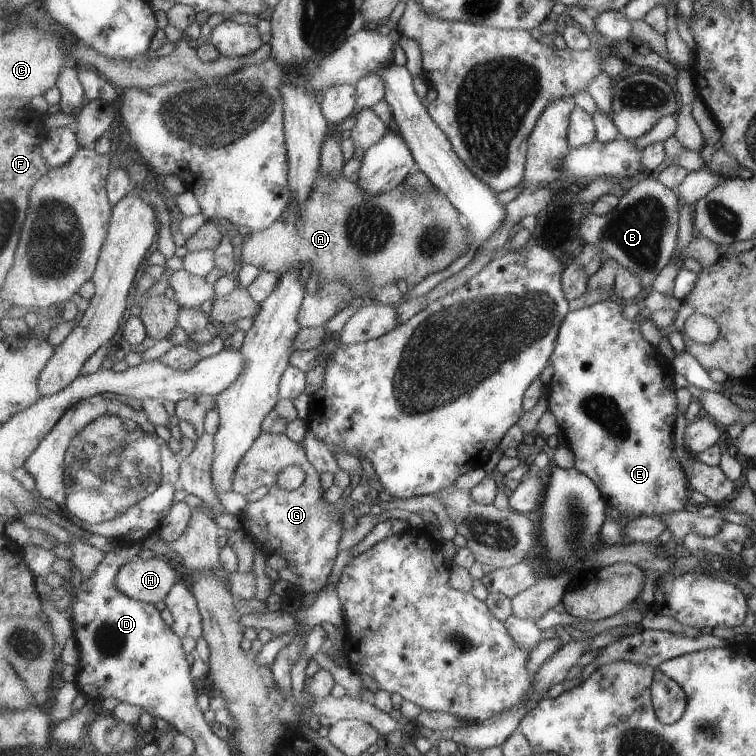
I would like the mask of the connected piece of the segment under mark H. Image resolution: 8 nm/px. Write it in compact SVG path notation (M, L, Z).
M135 557L121 567L115 582L124 595L153 605L164 601L179 580L180 576L165 560Z

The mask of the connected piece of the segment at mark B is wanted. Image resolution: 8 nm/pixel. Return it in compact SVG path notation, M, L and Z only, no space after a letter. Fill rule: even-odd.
M648 176L632 186L623 195L619 206L606 215L589 215L581 221L579 234L587 244L598 244L603 252L613 258L623 270L640 278L644 293L653 288L659 274L672 261L678 247L680 219L680 198L674 189L663 186L657 178Z

